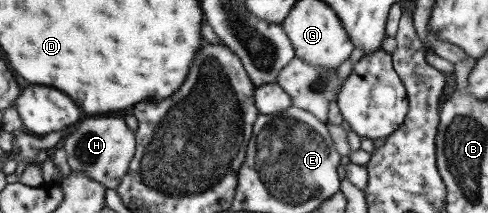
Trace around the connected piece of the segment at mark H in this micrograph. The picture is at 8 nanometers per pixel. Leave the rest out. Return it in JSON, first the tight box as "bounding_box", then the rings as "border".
{"bounding_box":[63,115,135,188],"border":[[[92,115],[71,128],[69,134],[63,143],[69,169],[84,173],[88,179],[106,188],[118,186],[135,152],[133,132],[126,127],[123,118]]]}

